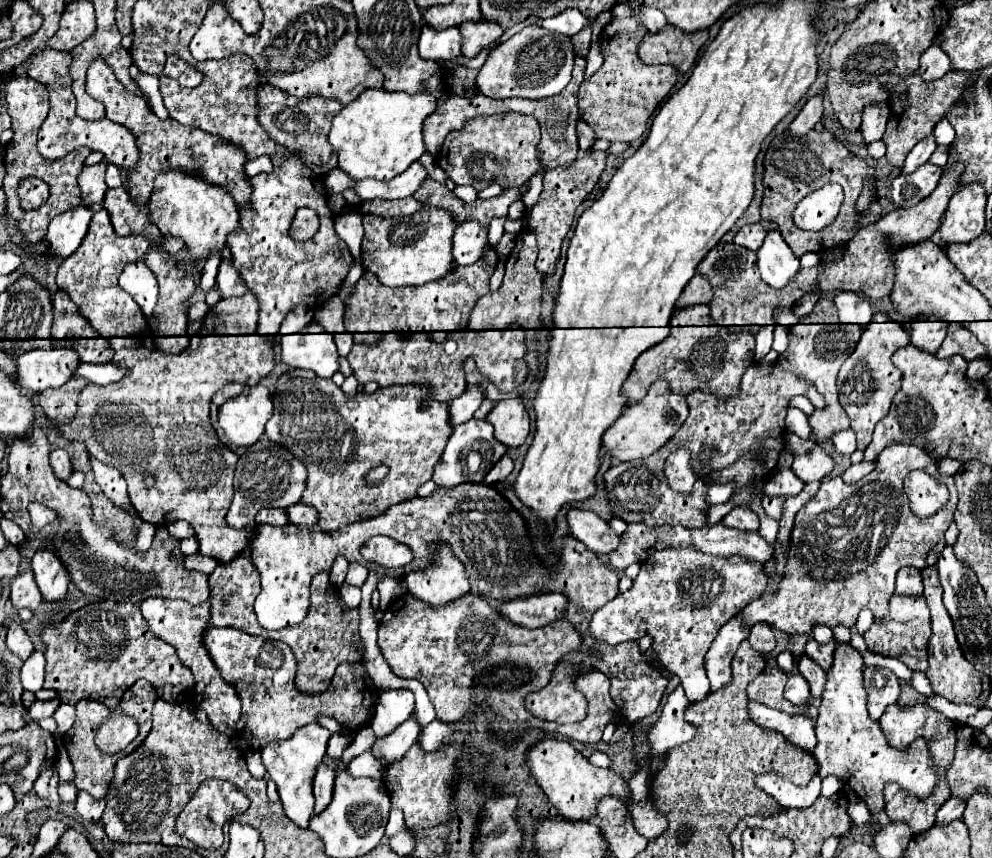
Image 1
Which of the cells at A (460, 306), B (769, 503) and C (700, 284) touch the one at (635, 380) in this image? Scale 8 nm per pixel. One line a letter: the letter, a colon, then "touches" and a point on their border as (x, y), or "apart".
A: apart
B: apart
C: touches (691, 305)

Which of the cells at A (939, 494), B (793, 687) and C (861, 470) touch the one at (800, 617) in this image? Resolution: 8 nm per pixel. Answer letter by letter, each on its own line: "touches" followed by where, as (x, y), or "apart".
A: touches (909, 498)
B: apart
C: touches (858, 479)

